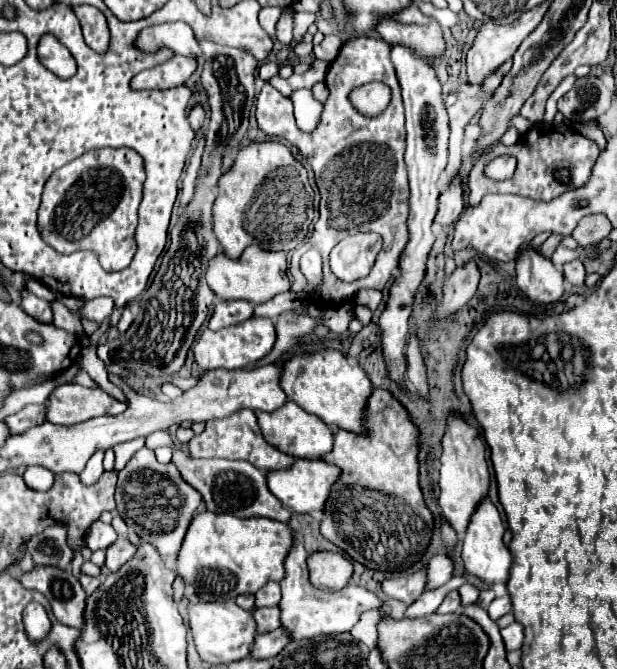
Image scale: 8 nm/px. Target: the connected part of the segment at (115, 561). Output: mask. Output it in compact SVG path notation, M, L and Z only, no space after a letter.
M118 537L118 539L106 549L106 567L114 573L114 571L118 571L134 553L136 553L136 547L134 547L128 539Z

